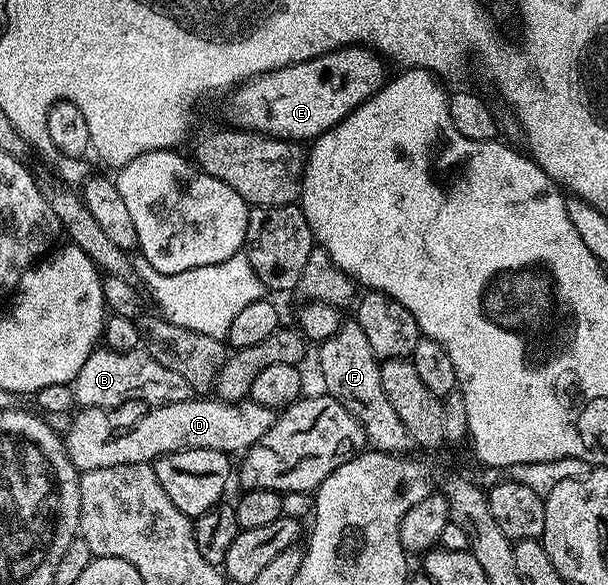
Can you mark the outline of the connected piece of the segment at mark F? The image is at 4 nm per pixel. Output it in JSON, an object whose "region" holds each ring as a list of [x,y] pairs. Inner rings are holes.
{"region":[[[344,320],[341,328],[329,340],[318,343],[319,374],[323,377],[322,389],[333,400],[337,400],[359,421],[365,432],[370,449],[380,450],[386,454],[406,455],[413,443],[409,436],[409,428],[401,424],[401,416],[397,416],[397,408],[389,404],[389,396],[385,396],[385,387],[381,384],[380,359],[375,357],[373,348],[369,348],[369,340],[357,320]]]}

